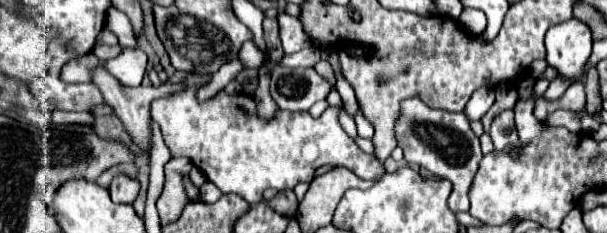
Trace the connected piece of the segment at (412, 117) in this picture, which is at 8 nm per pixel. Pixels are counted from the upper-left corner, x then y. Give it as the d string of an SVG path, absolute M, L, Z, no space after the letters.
M417 97L405 99L401 103L401 111L403 111L403 115L401 115L401 119L395 127L395 133L397 133L399 145L403 147L405 161L415 163L415 165L431 171L433 175L451 181L453 191L449 195L449 209L453 213L469 211L467 191L469 191L471 179L477 171L477 165L479 165L483 153L481 153L481 147L479 147L479 137L473 135L467 117L463 113L441 111L439 119L435 119L433 117L435 109L429 109Z

